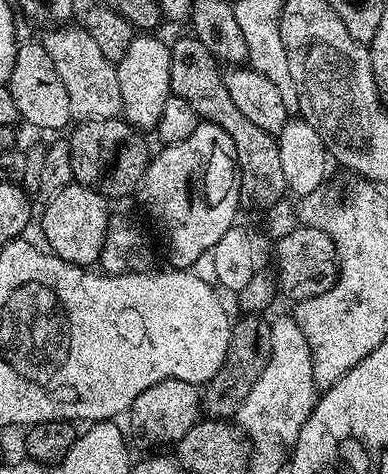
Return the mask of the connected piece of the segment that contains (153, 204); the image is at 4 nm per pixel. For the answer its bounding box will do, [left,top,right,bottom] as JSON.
[141,121,241,268]

